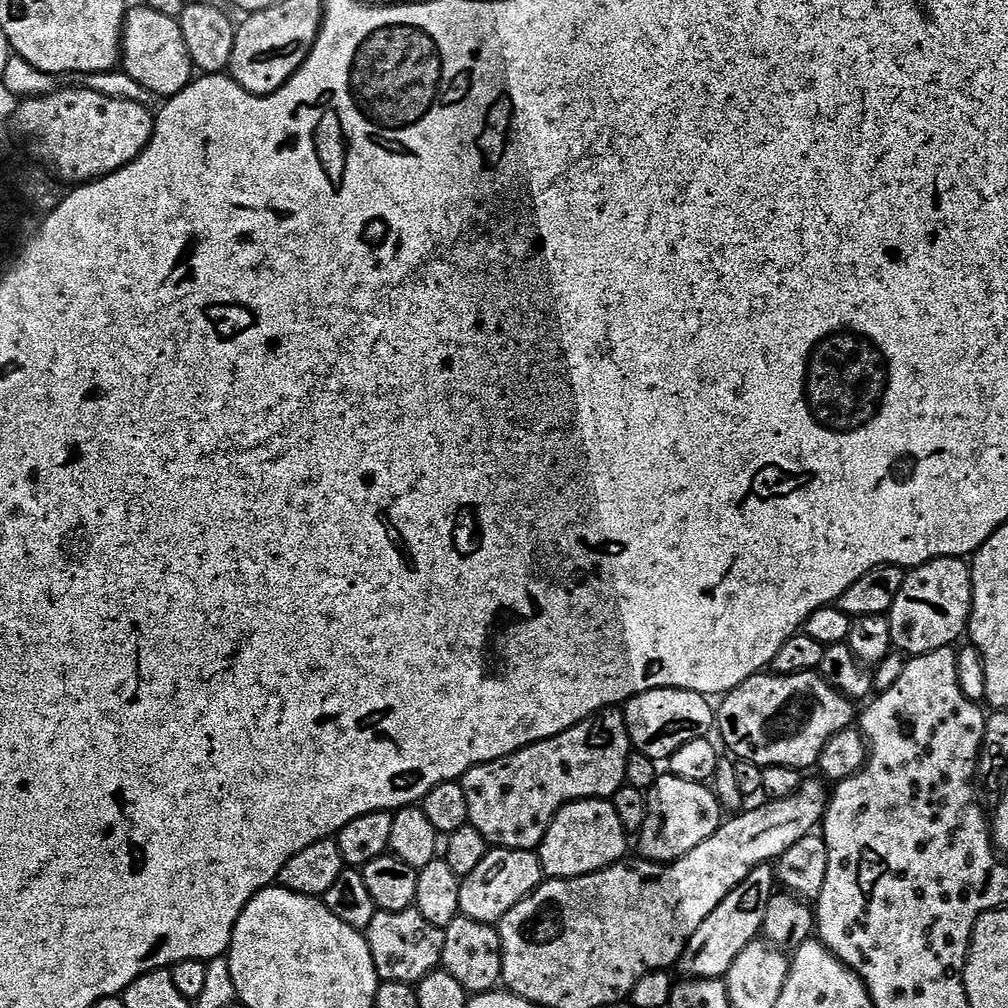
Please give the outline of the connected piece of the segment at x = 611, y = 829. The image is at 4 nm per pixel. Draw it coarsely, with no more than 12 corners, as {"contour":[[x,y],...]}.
{"contour":[[611,799],[567,804],[538,855],[573,880],[621,863],[629,833]]}

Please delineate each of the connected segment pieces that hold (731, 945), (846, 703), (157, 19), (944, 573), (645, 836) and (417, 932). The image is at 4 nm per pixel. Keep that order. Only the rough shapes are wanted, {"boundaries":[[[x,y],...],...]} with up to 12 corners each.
{"boundaries":[[[758,866],[694,930],[678,961],[694,980],[727,976],[763,933],[777,888]],[[816,672],[751,676],[719,701],[736,760],[815,769],[853,727]],[[129,7],[122,70],[156,98],[194,79],[179,19]],[[967,559],[911,569],[888,612],[909,657],[951,648],[972,613]],[[660,774],[639,855],[670,864],[722,823],[707,783]],[[415,907],[366,929],[381,981],[416,986],[441,967],[444,929]]]}

